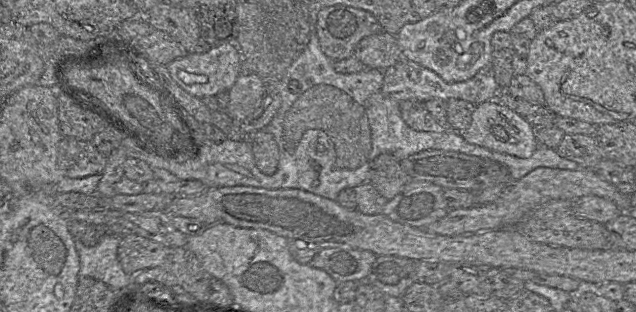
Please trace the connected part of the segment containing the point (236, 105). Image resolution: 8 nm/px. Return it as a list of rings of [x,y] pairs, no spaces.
[[[241,73],[229,90],[230,101],[226,112],[241,122],[255,111],[266,91],[266,83],[256,74]]]

